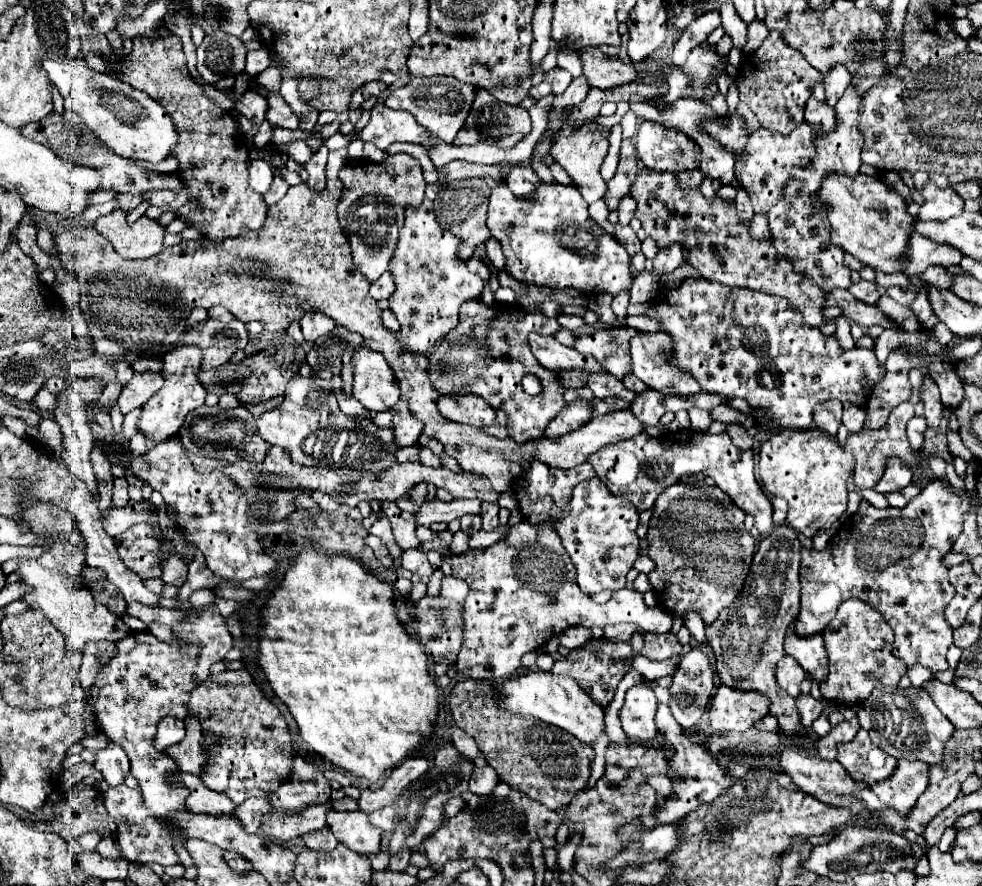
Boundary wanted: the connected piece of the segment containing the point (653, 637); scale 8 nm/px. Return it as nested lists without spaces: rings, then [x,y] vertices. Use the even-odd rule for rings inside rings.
[[[644,633],[644,647],[640,649],[640,655],[650,661],[662,661],[672,655],[678,655],[682,651],[682,645],[678,643],[678,637],[674,633]]]

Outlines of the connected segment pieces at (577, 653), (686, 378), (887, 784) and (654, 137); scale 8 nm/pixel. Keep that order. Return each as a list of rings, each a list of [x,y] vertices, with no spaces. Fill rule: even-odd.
[[[602,637],[602,639],[588,641],[588,645],[584,645],[584,647],[572,649],[566,657],[562,657],[560,661],[556,661],[550,671],[552,671],[554,675],[574,677],[574,679],[580,683],[580,687],[584,687],[584,691],[586,691],[596,703],[600,703],[602,707],[606,707],[606,705],[614,699],[614,691],[616,691],[620,679],[622,679],[622,677],[628,673],[628,669],[632,667],[634,657],[636,657],[636,653],[632,651],[632,645],[630,645],[630,643],[606,641],[606,639]],[[592,645],[600,645],[600,651],[596,653]]]
[[[640,333],[630,341],[632,371],[650,389],[666,395],[694,395],[700,393],[700,385],[690,375],[668,367],[668,355],[672,355],[672,339],[664,333]]]
[[[898,761],[898,767],[894,775],[886,781],[880,781],[872,787],[872,791],[878,795],[878,799],[888,807],[898,811],[900,815],[906,815],[916,799],[926,791],[928,787],[928,765],[922,761]]]
[[[642,121],[636,135],[636,149],[646,167],[654,171],[690,171],[700,165],[700,147],[682,131]]]

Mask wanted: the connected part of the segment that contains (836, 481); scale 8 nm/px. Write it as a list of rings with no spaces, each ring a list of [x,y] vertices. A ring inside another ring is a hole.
[[[784,429],[762,443],[758,453],[758,473],[764,489],[774,497],[784,497],[790,505],[788,525],[806,537],[830,529],[846,511],[846,479],[854,469],[854,459],[844,453],[838,441],[820,429]]]

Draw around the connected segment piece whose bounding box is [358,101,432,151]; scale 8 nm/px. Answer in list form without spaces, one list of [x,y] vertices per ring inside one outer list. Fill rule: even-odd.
[[[378,101],[372,109],[372,117],[366,129],[362,129],[358,137],[362,141],[374,143],[378,149],[384,151],[398,141],[426,145],[432,139],[432,133],[424,131],[424,127],[420,127],[416,119],[408,115],[408,111],[394,111],[390,107],[384,107],[382,101]]]

